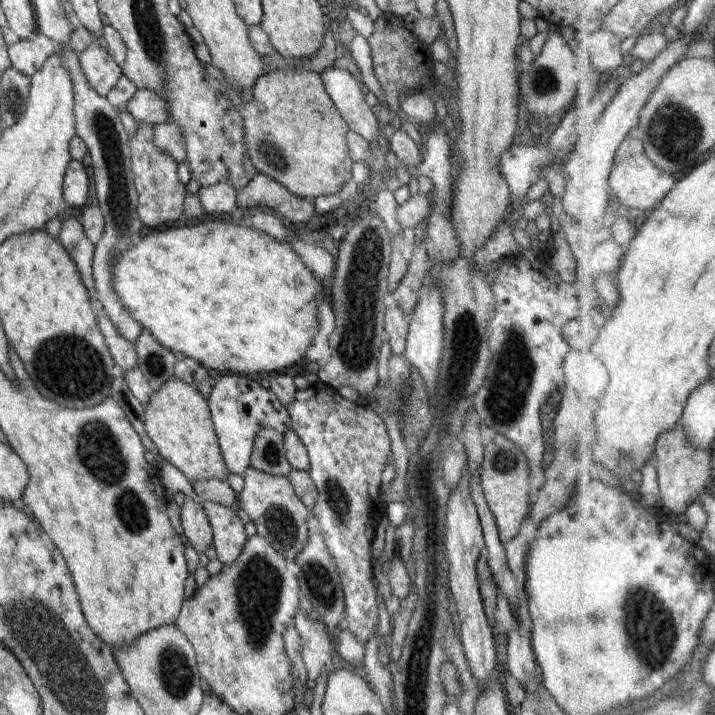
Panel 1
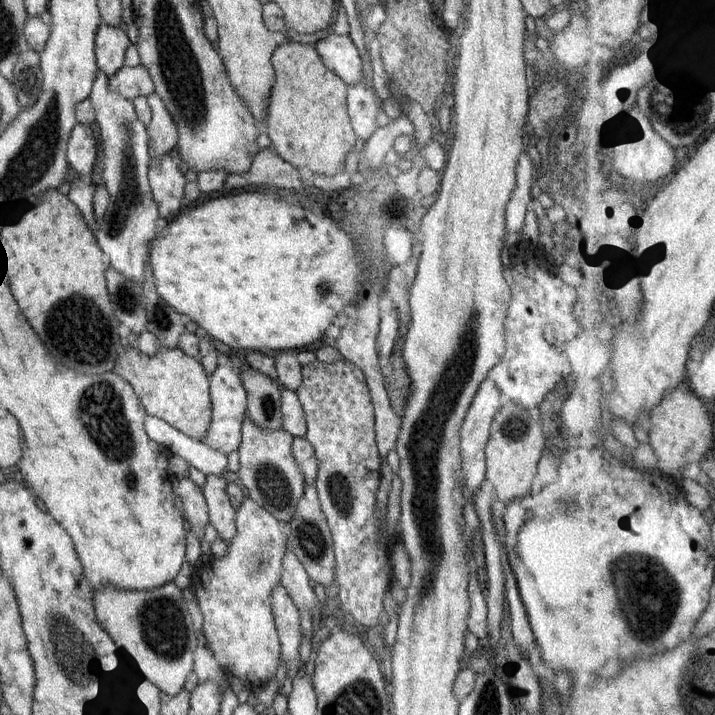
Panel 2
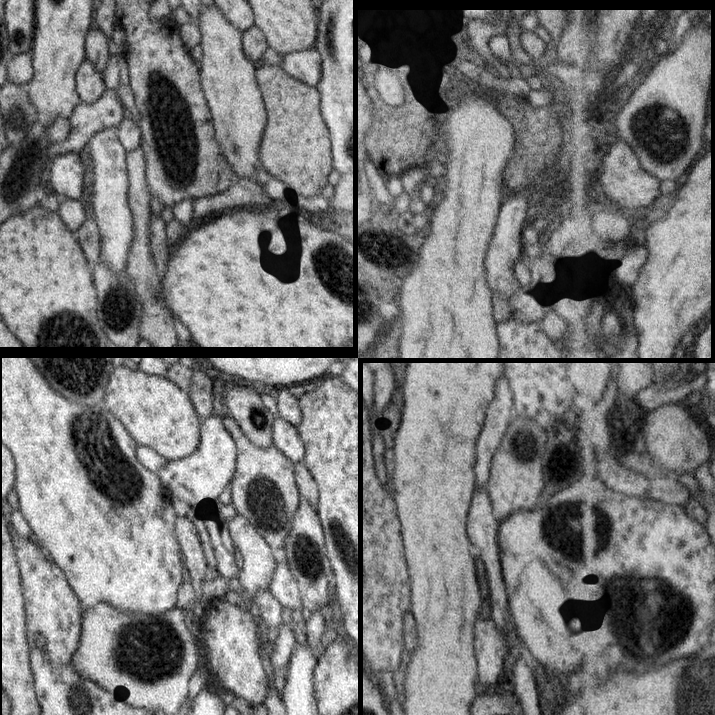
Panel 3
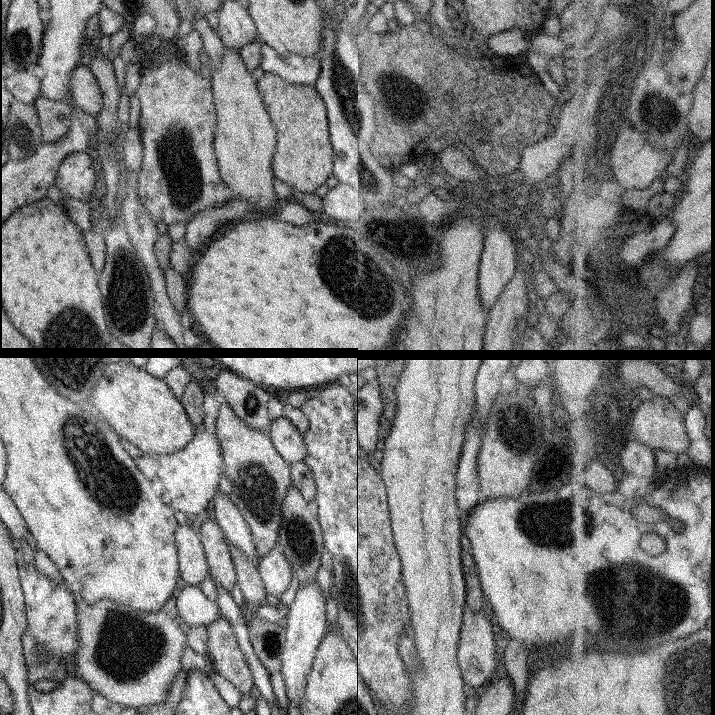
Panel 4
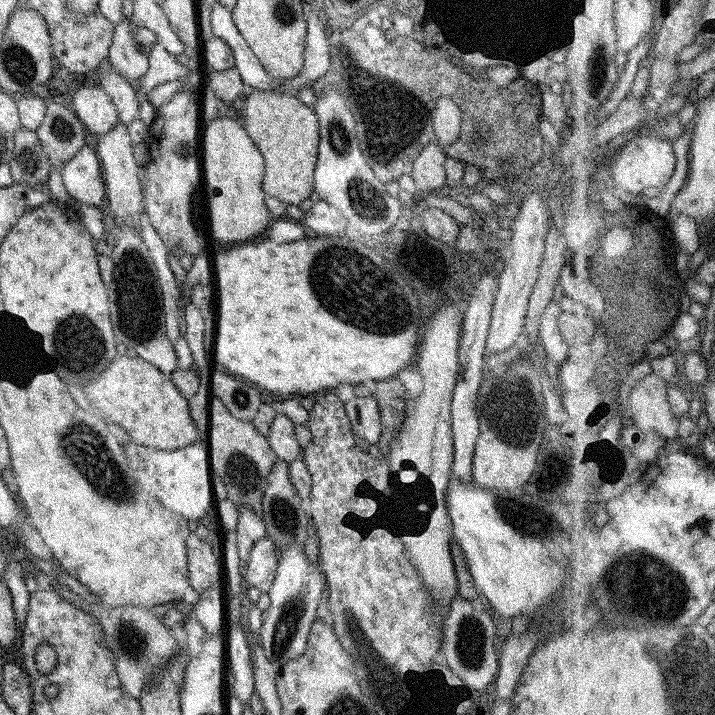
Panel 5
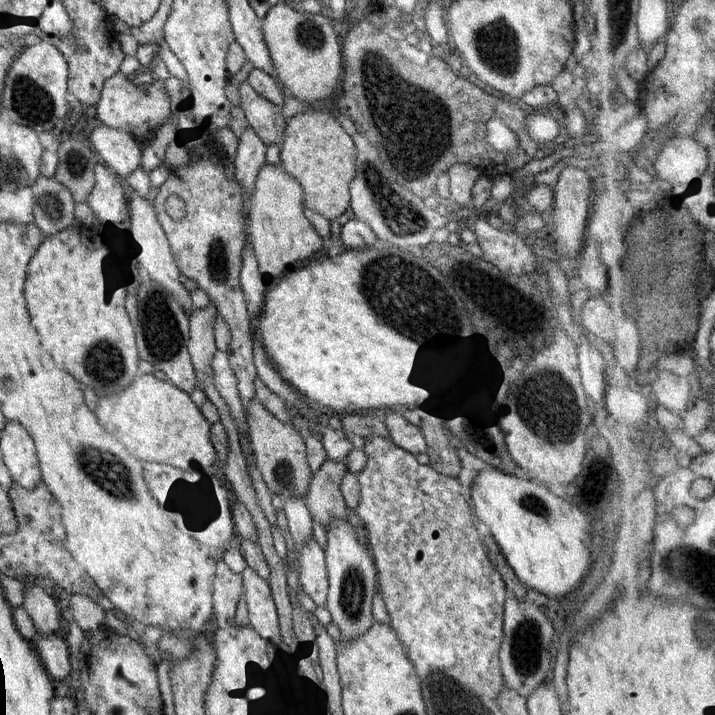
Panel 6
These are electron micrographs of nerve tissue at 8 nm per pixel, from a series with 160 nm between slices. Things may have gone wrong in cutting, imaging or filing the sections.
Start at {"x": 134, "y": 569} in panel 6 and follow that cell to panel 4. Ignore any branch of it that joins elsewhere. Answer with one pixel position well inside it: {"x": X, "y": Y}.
{"x": 112, "y": 539}

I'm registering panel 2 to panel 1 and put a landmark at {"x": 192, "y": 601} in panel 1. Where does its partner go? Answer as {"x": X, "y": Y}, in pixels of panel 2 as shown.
{"x": 193, "y": 570}

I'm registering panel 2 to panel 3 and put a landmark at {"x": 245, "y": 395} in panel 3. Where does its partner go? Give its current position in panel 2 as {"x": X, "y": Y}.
{"x": 249, "y": 365}

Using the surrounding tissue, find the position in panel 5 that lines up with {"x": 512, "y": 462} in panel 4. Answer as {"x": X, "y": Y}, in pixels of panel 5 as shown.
{"x": 512, "y": 460}

